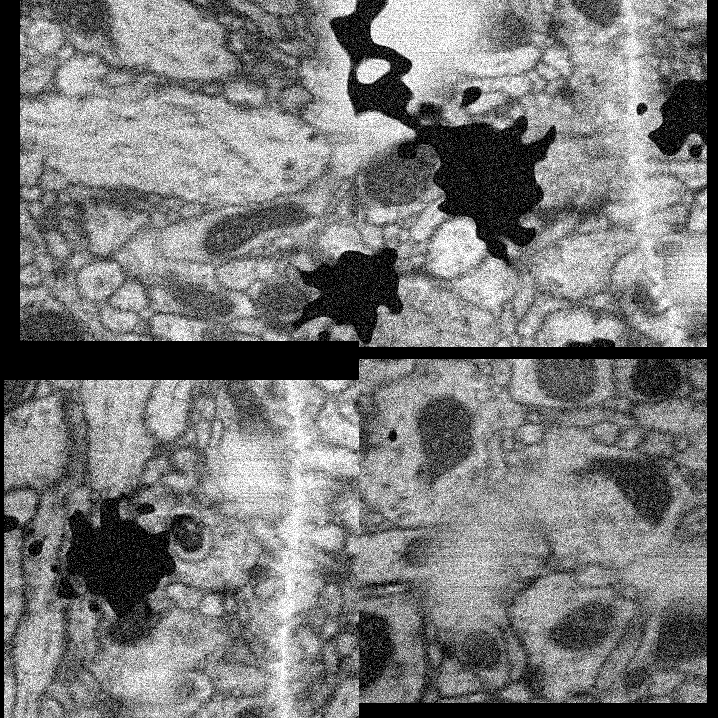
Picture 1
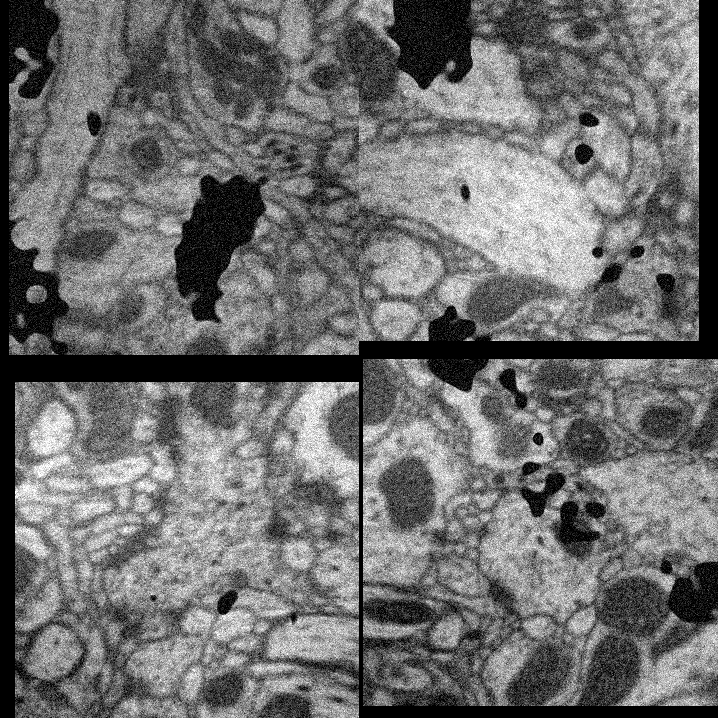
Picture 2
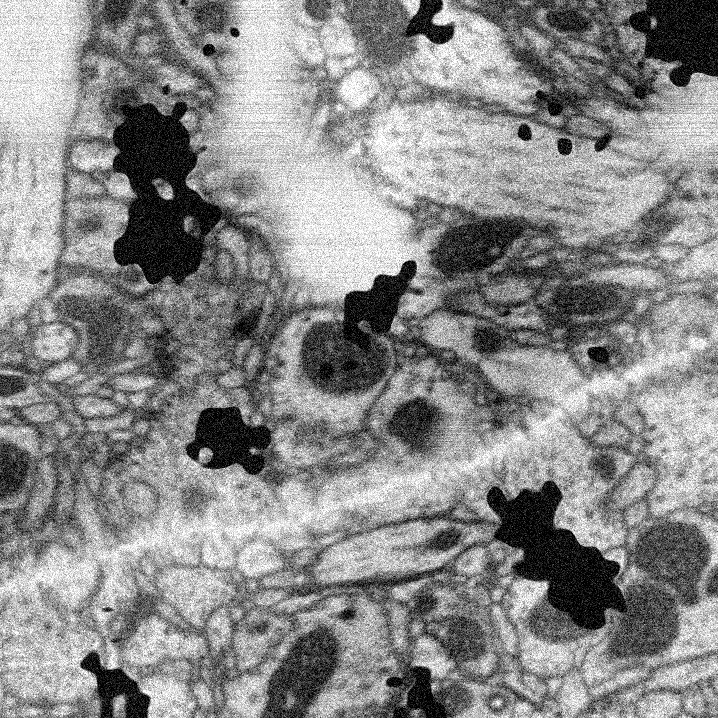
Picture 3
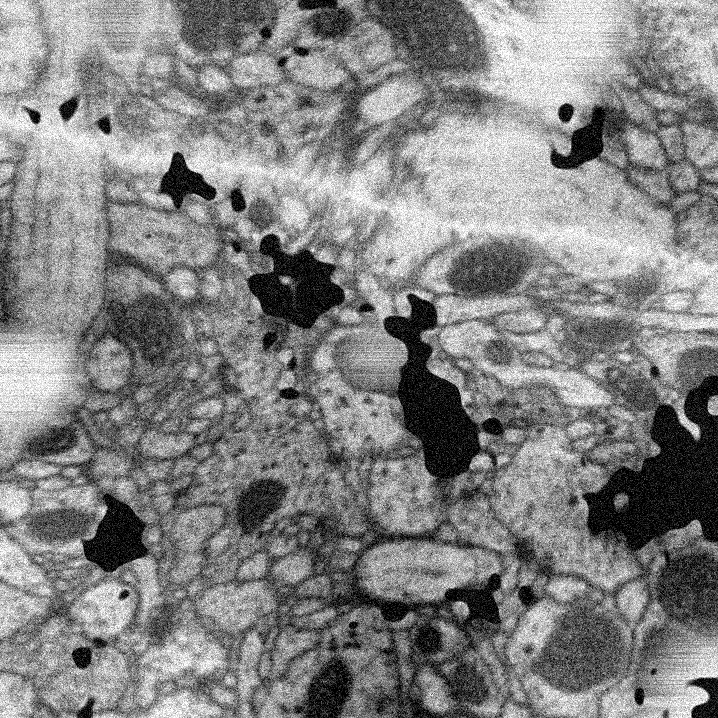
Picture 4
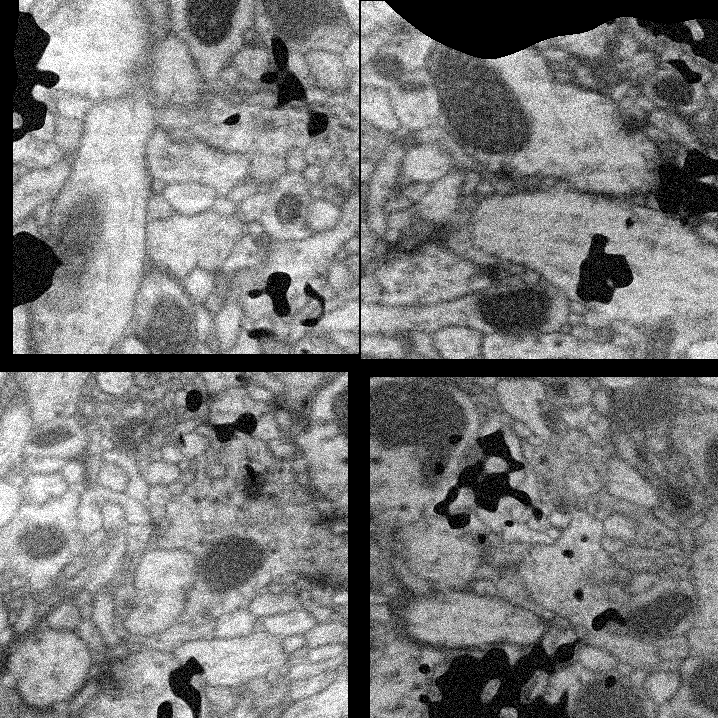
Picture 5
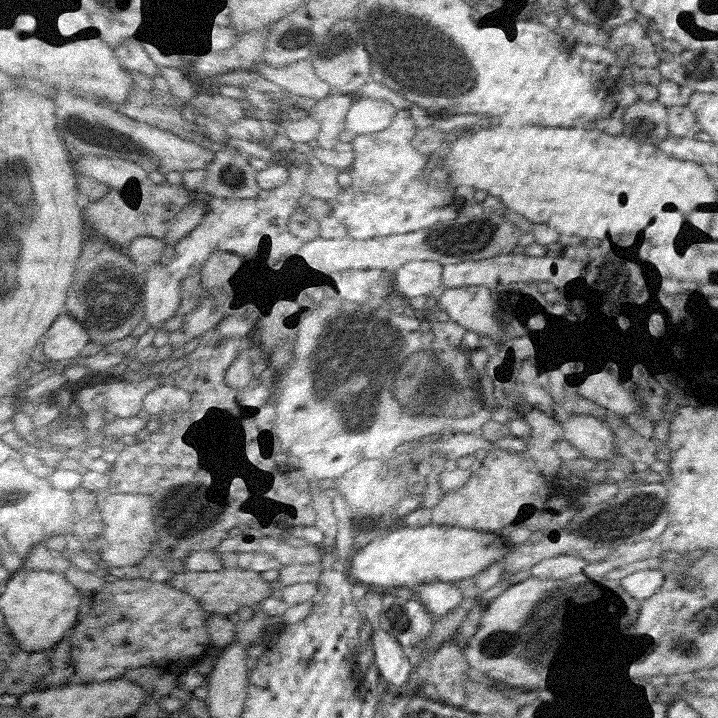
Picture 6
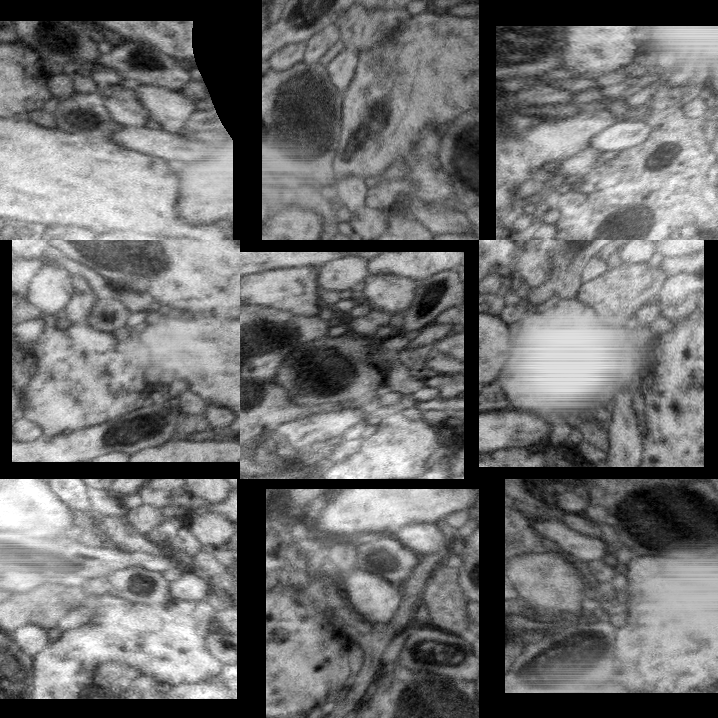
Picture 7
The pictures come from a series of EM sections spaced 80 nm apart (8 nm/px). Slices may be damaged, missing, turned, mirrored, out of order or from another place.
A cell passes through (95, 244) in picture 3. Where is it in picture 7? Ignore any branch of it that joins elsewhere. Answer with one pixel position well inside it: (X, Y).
(42, 606)

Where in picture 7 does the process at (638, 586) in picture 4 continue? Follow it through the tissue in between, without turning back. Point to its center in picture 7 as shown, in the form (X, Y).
(343, 69)

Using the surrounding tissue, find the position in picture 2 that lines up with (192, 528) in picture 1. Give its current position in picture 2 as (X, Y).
(152, 156)

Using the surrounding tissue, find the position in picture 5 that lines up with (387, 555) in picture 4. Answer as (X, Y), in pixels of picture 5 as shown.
(422, 604)

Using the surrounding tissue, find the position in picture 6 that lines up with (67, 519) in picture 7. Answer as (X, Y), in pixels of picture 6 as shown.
(142, 96)

